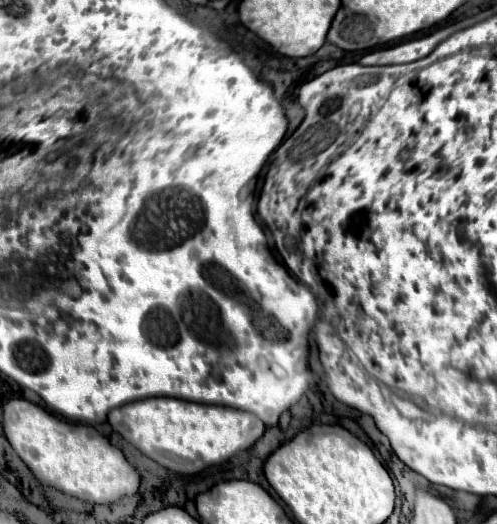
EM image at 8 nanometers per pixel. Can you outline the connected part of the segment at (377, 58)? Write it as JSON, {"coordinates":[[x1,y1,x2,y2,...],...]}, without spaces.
{"coordinates":[[441,27,441,29,433,31,431,35,425,35,425,37,419,37,419,39,411,39,411,41,403,41,403,43,397,43,393,47,377,49,377,51,371,51,371,53,365,53,359,59,359,65,413,63,413,61,417,61,421,57,427,57,449,35,453,35,453,29,451,27]]}

